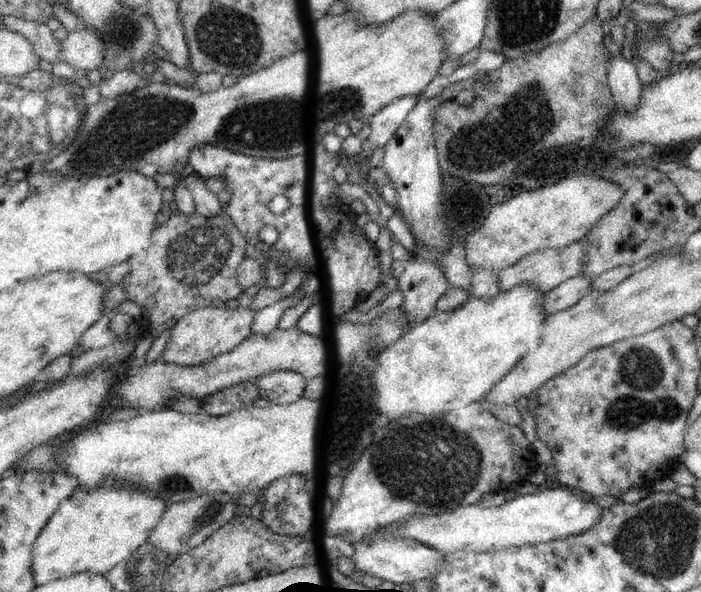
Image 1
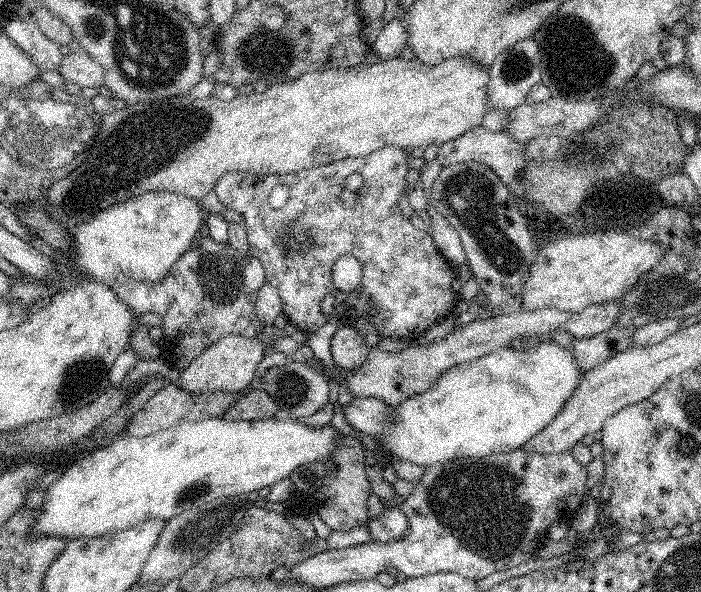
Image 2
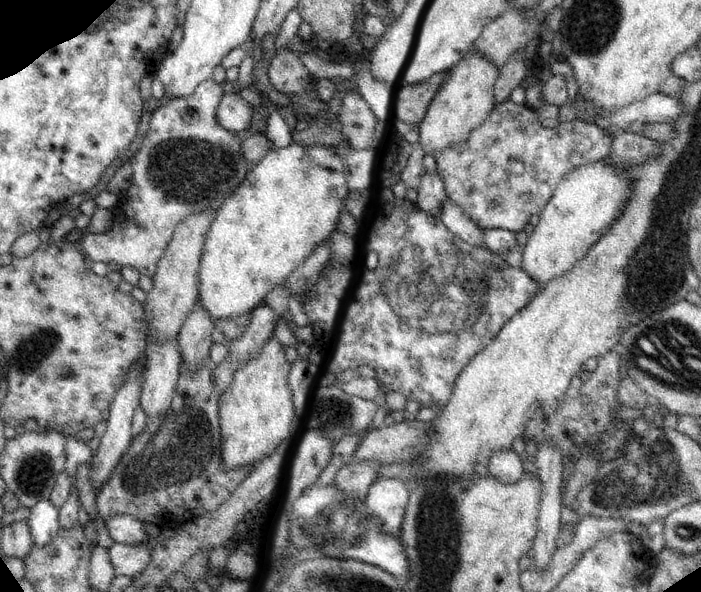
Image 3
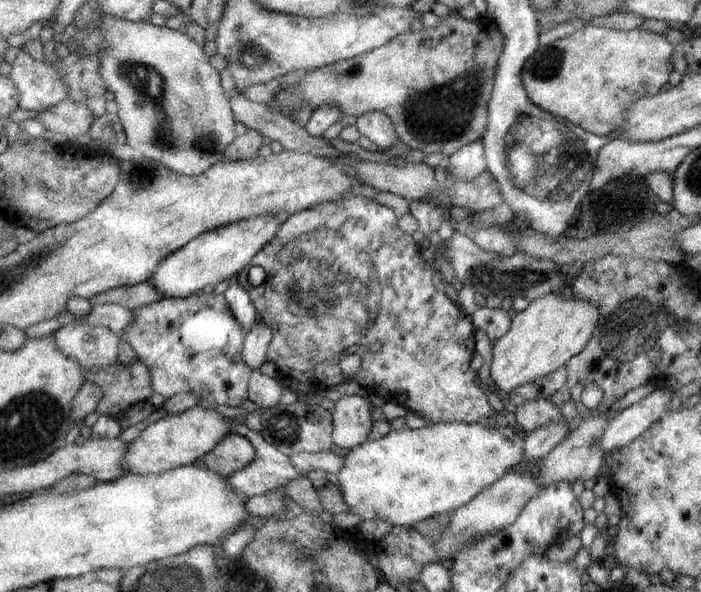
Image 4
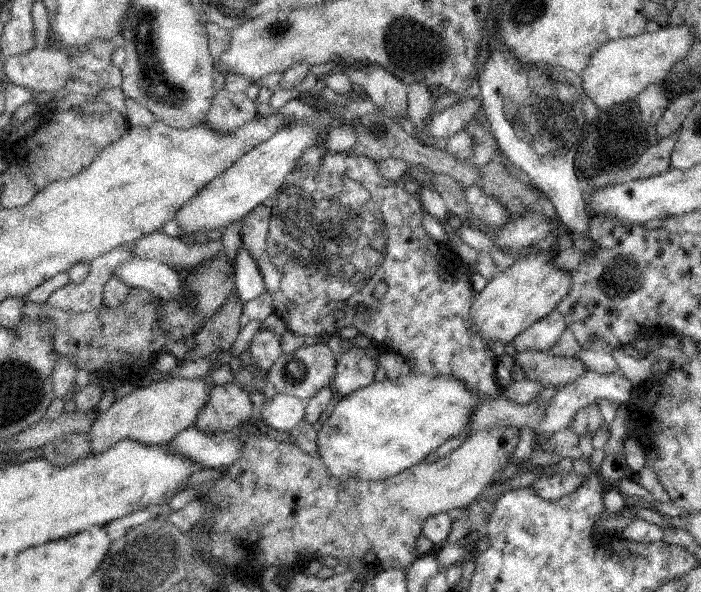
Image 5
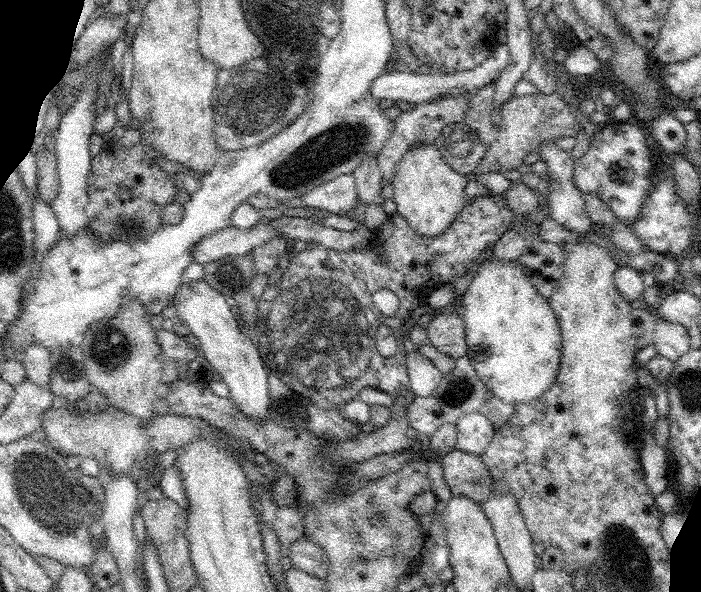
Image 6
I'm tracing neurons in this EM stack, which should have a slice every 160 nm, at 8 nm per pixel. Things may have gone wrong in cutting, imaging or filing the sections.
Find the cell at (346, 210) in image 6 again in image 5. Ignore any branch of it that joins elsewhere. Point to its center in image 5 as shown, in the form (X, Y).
(482, 210)

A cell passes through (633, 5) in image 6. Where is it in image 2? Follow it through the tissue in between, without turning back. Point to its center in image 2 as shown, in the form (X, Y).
(671, 456)

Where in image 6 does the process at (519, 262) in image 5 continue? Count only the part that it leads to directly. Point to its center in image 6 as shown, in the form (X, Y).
(430, 195)

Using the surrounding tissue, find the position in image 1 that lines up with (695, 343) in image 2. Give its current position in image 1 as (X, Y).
(631, 296)

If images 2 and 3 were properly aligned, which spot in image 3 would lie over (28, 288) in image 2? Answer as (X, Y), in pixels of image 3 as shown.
(678, 81)

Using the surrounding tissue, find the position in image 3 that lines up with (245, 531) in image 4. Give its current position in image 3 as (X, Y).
(396, 45)

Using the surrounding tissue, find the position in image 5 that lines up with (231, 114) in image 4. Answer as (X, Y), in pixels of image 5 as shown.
(217, 61)

